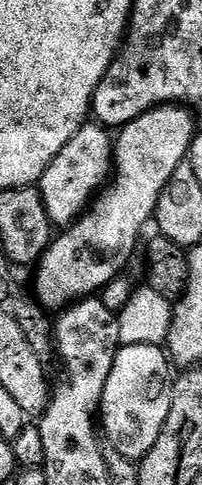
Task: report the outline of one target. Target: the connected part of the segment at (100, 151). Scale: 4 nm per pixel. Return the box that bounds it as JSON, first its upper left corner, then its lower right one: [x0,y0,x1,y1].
[39,123,115,227]

